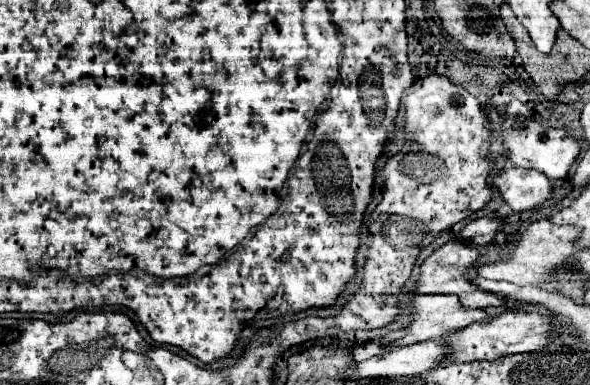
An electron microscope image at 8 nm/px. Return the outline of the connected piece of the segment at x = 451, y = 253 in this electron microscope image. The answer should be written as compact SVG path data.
M447 242L443 244L439 250L435 250L423 264L421 264L421 272L419 272L419 280L415 286L415 294L455 294L459 298L459 302L467 308L485 308L485 306L501 306L501 298L497 298L495 294L489 294L477 286L473 286L469 282L469 278L465 276L467 268L471 268L479 258L479 252L471 246L471 244L463 244L463 242Z

